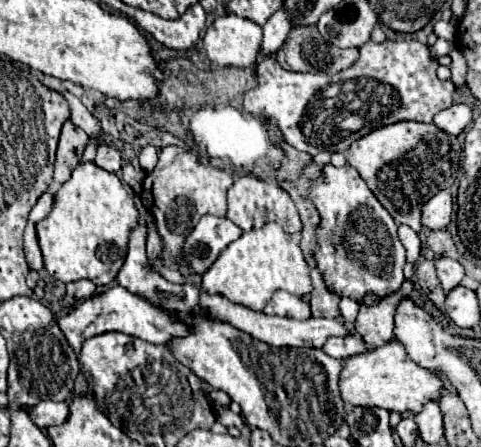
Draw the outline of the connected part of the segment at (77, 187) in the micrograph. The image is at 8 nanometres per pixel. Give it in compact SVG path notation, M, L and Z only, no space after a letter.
M80 162L78 168L74 168L72 178L54 192L54 208L50 210L50 214L36 224L38 244L48 274L56 280L62 280L64 284L82 278L88 278L98 286L110 284L124 264L124 256L128 250L128 234L136 224L138 224L138 210L134 208L134 202L124 190L118 176L98 168L94 162Z

